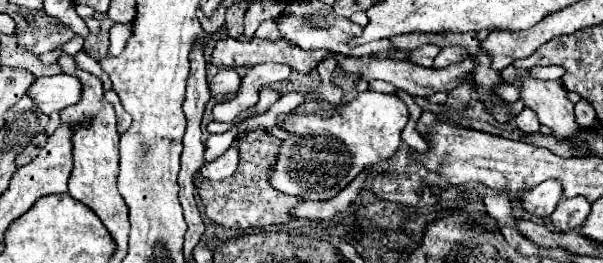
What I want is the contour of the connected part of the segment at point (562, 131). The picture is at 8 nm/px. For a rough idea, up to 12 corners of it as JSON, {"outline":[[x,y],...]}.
{"outline":[[506,67],[504,83],[520,81],[520,99],[556,137],[574,137],[574,105],[560,81]]}

